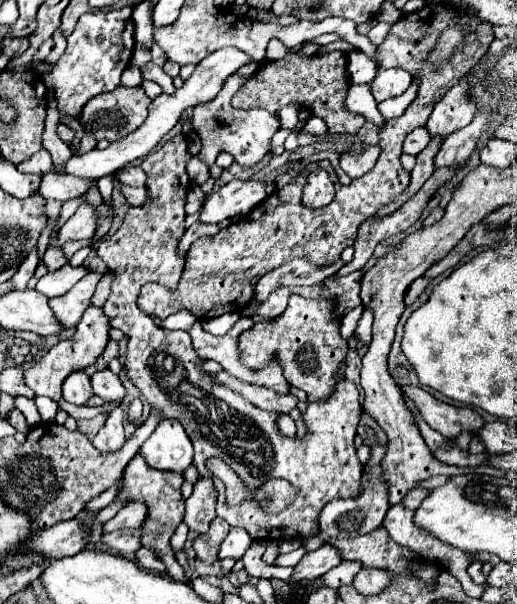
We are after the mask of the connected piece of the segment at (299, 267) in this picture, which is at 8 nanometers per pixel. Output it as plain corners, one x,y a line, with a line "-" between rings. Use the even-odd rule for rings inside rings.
294,258
286,262
284,266
278,266
276,270
270,270
270,274
264,274
254,290
254,300
262,302
268,298
270,292
274,292
278,286
314,286
322,284
326,278
338,274
338,270
344,266
342,258
328,266
314,266
312,262
306,262
306,258

